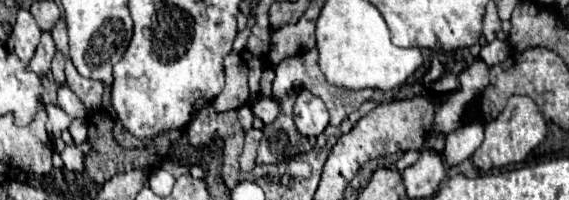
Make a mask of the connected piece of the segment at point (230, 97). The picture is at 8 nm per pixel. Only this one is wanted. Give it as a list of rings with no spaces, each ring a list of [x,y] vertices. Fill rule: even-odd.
[[[230,53],[224,59],[224,69],[226,69],[226,87],[212,101],[212,105],[216,107],[216,111],[240,109],[248,101],[248,67],[240,55]]]

